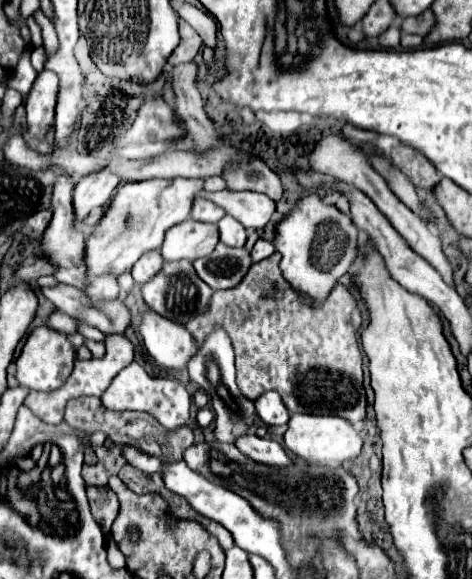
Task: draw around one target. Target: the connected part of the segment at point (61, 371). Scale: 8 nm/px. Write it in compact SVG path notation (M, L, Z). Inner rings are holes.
M36 327L30 333L26 345L22 347L20 357L16 359L18 385L26 387L30 391L50 393L50 391L54 391L54 389L58 389L60 385L66 383L66 379L72 373L74 361L76 361L76 351L74 351L74 347L70 345L70 341L66 339L64 333L58 333L58 331L52 331L52 329L46 329L46 327Z

